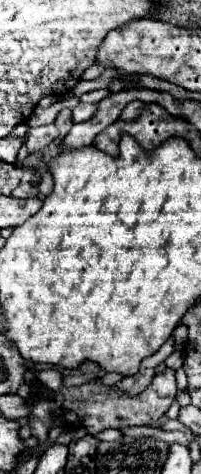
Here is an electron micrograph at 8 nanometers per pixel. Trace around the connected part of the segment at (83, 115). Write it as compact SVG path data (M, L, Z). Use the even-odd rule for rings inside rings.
M78 103L78 105L72 109L72 121L74 121L74 123L88 121L94 113L96 113L96 105L94 105L94 103Z

